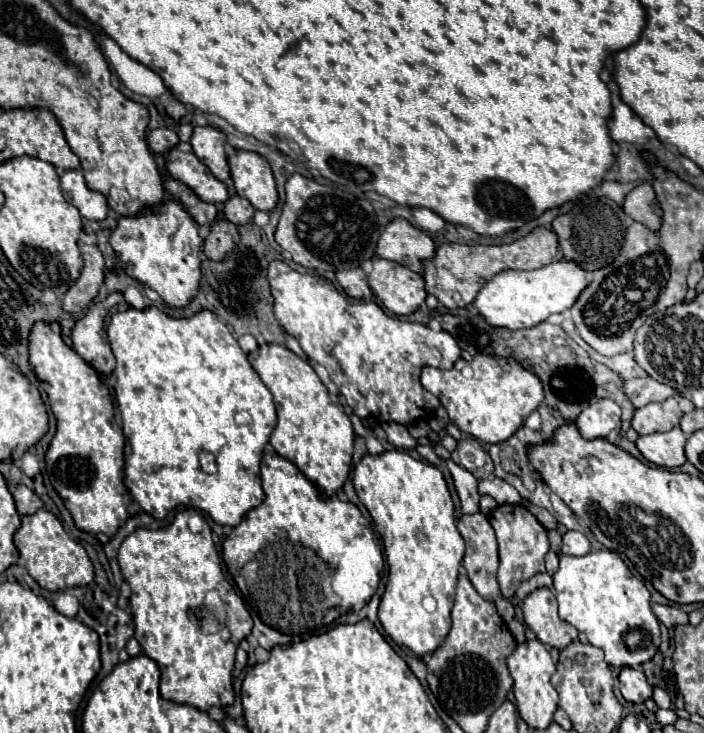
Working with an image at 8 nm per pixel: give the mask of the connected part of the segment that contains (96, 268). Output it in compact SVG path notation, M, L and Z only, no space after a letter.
M78 242L84 268L80 278L70 286L70 290L64 296L64 310L68 312L82 312L92 298L98 294L102 282L104 282L104 256L96 244L84 244Z

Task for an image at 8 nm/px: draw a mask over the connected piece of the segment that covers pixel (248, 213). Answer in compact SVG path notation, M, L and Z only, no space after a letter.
M238 194L230 196L228 202L226 202L226 208L224 208L226 218L234 224L248 224L252 220L254 212L256 210L252 208L252 204L248 200L244 200L242 196L238 196Z

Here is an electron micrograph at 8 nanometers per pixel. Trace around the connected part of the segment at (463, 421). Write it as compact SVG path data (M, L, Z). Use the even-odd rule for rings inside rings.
M476 354L470 362L460 358L450 370L424 366L420 382L426 390L440 398L442 406L448 410L450 420L462 432L482 442L496 444L508 440L524 424L528 414L534 412L544 400L542 382L534 372L526 370L514 358L506 358L504 362L512 366L508 372L500 366L502 360L498 356L488 354Z

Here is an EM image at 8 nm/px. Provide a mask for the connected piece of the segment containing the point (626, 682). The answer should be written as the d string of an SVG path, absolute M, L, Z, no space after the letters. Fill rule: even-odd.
M624 668L620 672L620 692L628 702L642 704L652 696L652 686L646 682L646 676L642 670Z

